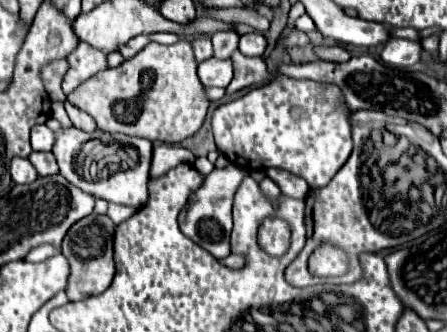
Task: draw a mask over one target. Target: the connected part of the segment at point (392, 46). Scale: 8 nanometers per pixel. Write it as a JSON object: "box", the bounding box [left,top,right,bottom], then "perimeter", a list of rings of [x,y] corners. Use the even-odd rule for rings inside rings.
{"box":[381,39,421,67],"perimeter":[[[393,39],[383,47],[381,59],[391,67],[411,67],[419,63],[419,53],[421,43],[409,39]]]}

